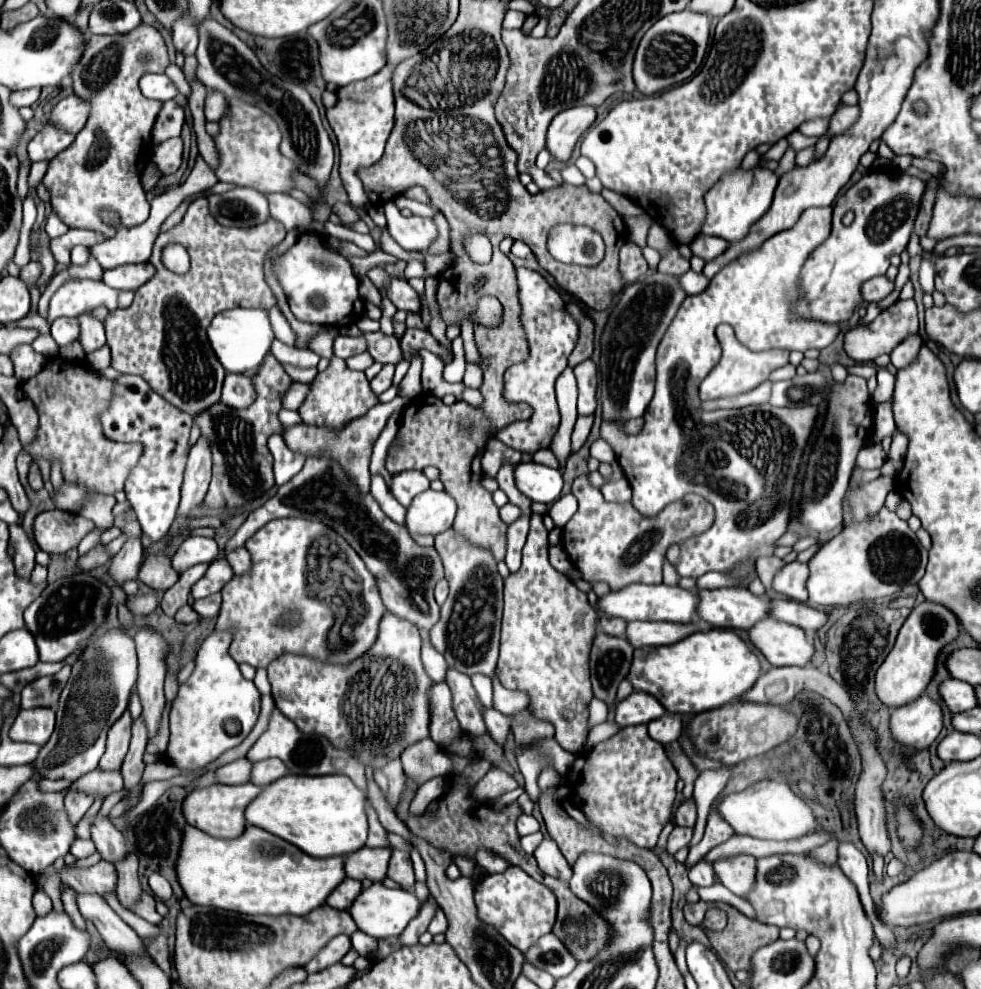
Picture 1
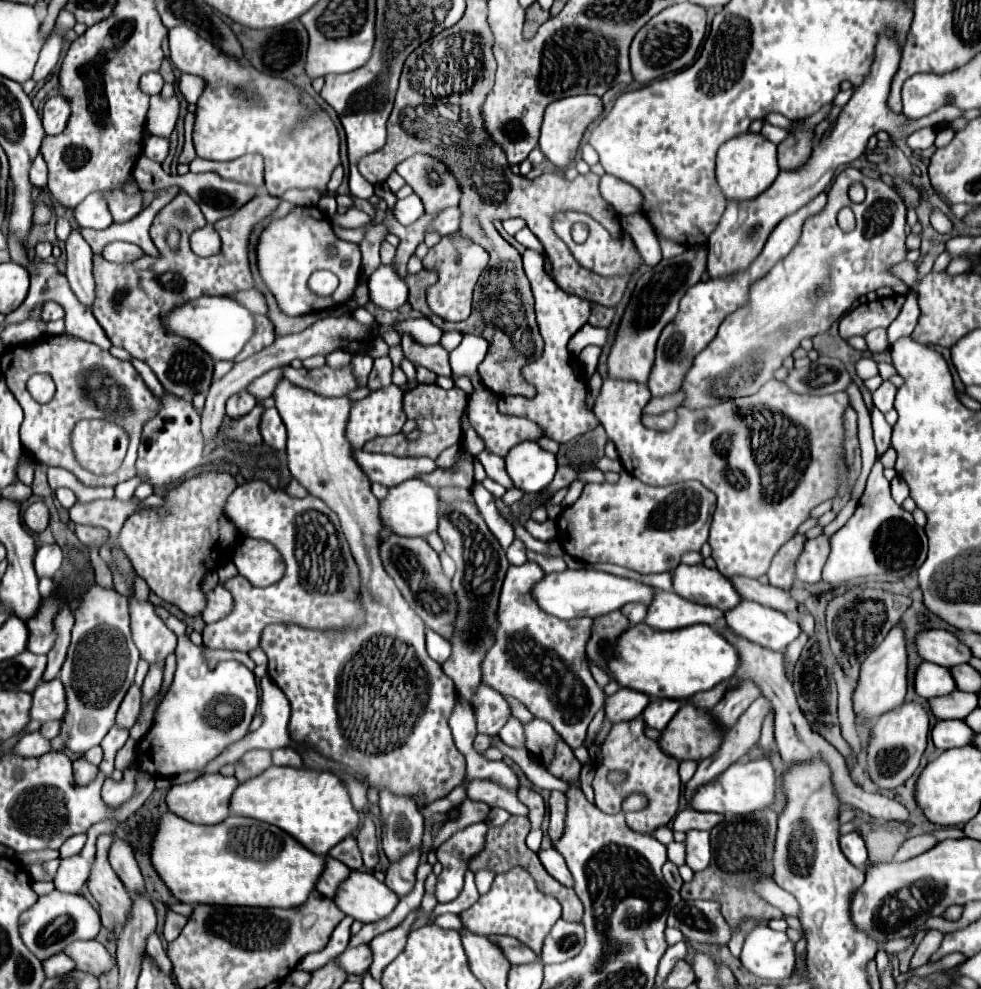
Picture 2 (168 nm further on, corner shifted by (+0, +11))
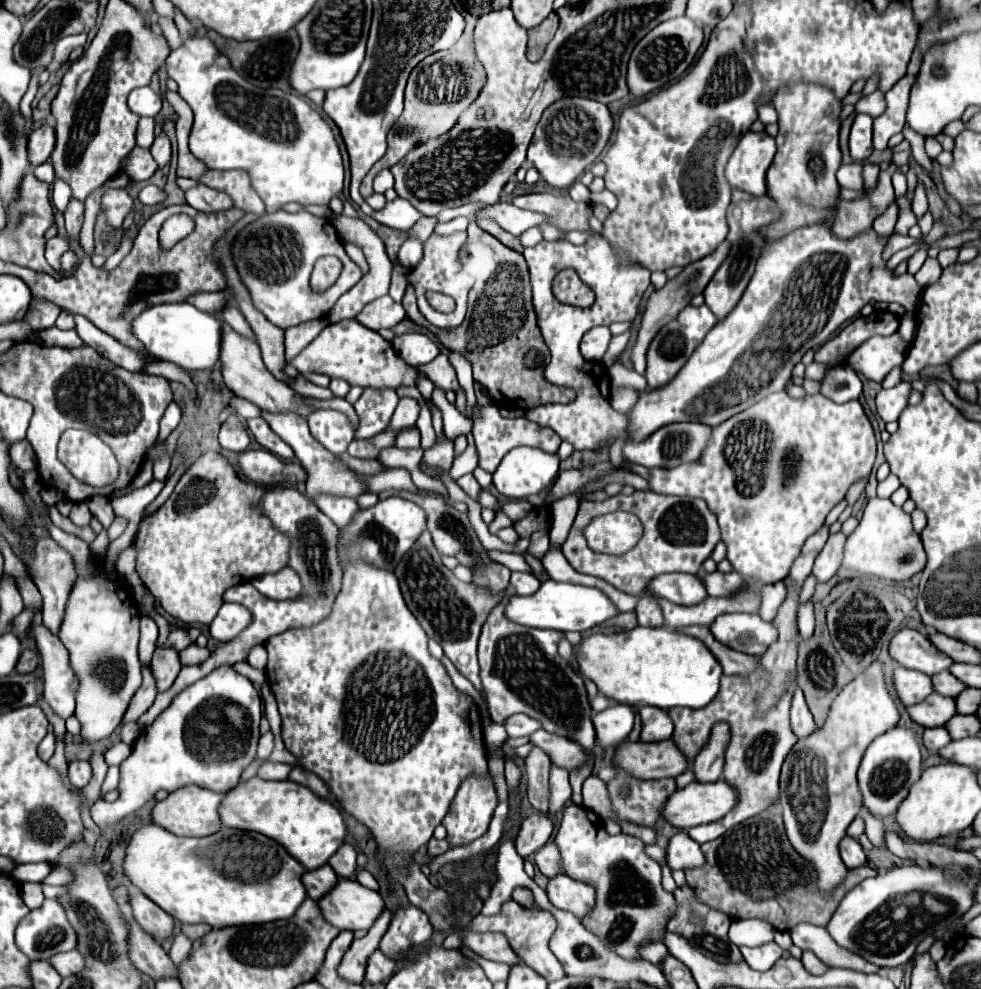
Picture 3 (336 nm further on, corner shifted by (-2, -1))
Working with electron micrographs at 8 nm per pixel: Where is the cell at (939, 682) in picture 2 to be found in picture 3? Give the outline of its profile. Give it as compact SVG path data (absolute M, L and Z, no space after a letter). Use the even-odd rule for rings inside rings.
M896 666L892 672L892 682L896 688L898 698L902 700L904 706L912 706L922 702L928 694L932 694L932 684L930 684L930 676L916 672L916 670L908 670L902 666Z

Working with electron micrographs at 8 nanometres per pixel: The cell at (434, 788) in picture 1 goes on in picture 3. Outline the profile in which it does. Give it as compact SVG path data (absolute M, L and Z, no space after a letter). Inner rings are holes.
M342 844L328 864L340 878L352 878L356 870L356 850L350 844Z

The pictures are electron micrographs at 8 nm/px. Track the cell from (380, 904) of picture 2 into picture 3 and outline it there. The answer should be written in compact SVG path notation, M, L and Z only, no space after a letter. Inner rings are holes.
M340 878L338 884L318 900L326 922L338 930L368 930L386 908L376 890L364 888L352 878Z

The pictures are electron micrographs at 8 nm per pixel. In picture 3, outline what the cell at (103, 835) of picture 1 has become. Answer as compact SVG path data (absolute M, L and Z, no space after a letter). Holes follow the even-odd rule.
M132 892L130 904L134 910L134 920L154 940L164 942L166 938L170 938L174 934L172 916L168 916L160 906L156 906L152 900L148 900L142 892Z

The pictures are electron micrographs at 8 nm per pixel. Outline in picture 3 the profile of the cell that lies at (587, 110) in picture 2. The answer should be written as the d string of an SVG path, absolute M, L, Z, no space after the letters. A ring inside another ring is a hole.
M578 96L560 98L544 110L528 146L528 162L550 186L568 188L590 164L598 160L612 136L612 130L614 118L606 104Z

